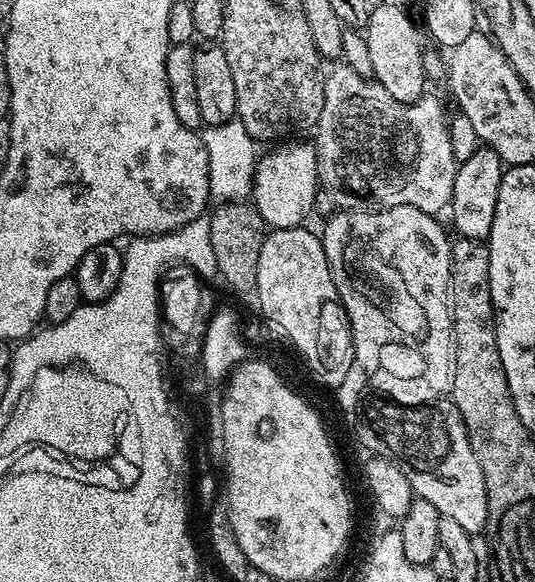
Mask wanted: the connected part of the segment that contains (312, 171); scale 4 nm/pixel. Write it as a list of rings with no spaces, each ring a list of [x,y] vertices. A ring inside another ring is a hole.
[[[288,140],[270,151],[266,156],[259,157],[255,163],[252,203],[261,218],[271,229],[301,227],[306,218],[314,212],[314,196],[320,187],[318,182],[318,152],[314,148],[313,141],[296,142]]]

